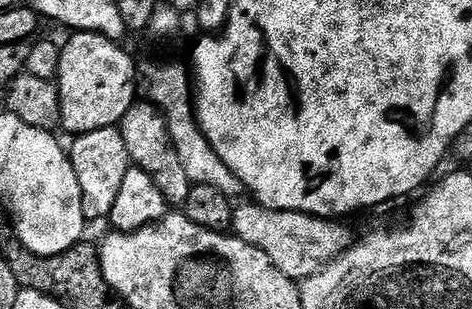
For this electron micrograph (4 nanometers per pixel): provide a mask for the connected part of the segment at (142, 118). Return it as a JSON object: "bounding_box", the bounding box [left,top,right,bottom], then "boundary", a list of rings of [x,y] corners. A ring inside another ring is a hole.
{"bounding_box":[117,100,193,203],"boundary":[[[136,100],[129,112],[125,112],[117,129],[125,136],[125,148],[129,148],[132,163],[138,169],[149,172],[149,176],[153,176],[157,188],[161,188],[161,196],[165,196],[167,203],[186,203],[193,183],[189,180],[189,172],[185,172],[185,164],[181,164],[181,156],[177,154],[177,148],[169,136],[167,121],[159,107],[150,100]]]}

